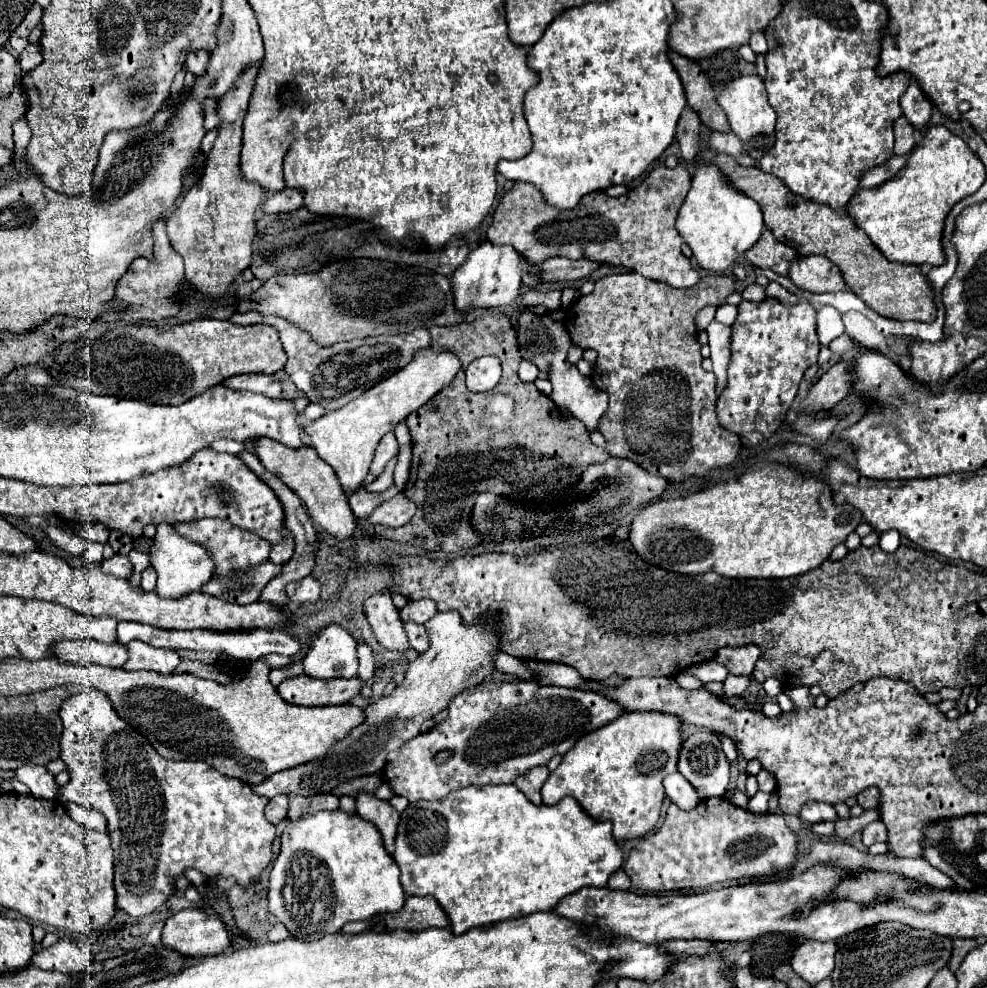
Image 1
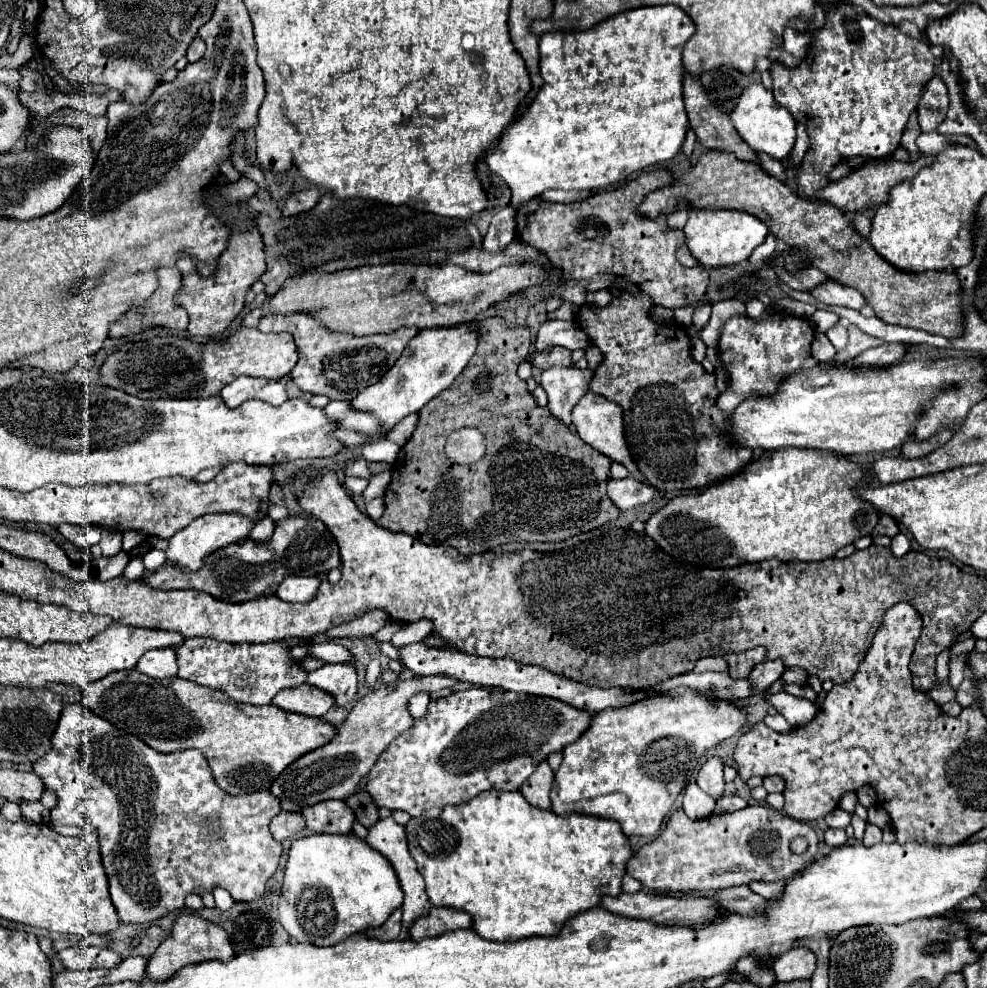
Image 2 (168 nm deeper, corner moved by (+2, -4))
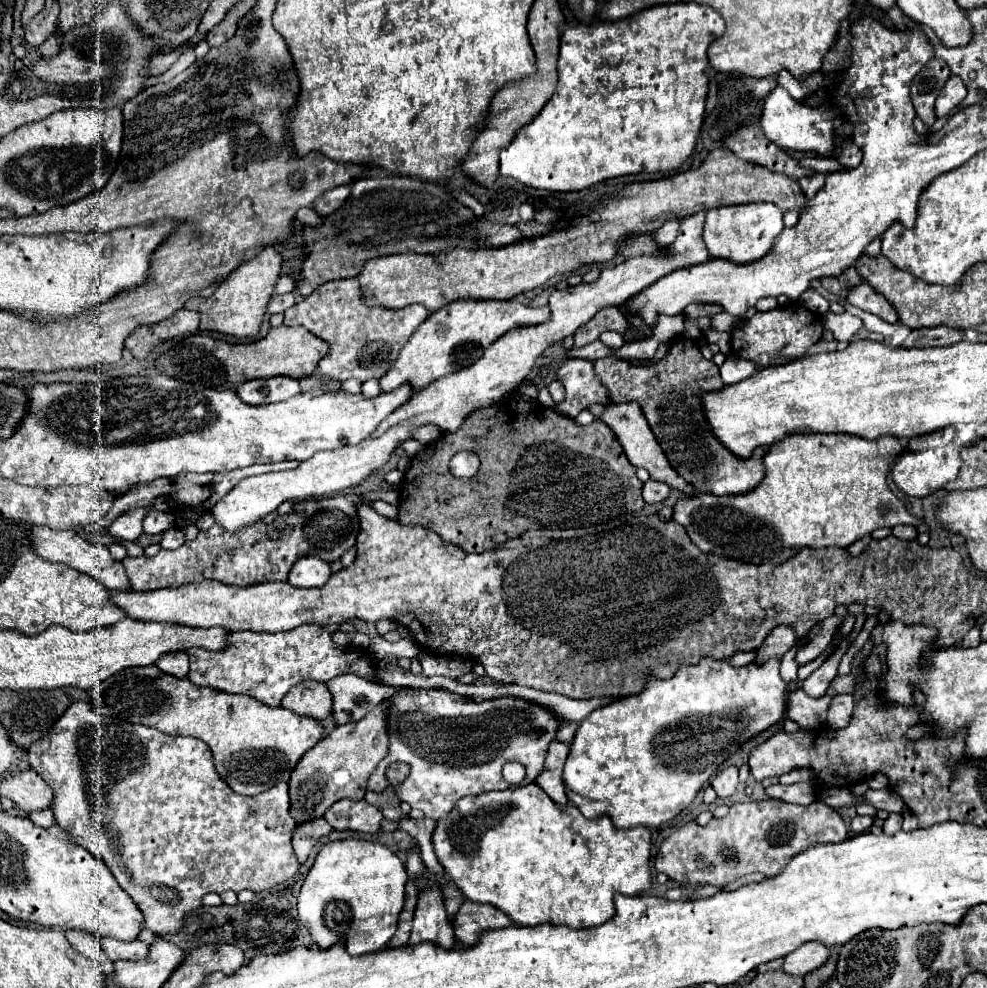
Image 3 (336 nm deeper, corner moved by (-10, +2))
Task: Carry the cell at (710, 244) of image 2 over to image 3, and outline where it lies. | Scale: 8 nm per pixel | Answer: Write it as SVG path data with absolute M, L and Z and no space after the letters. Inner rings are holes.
M740 204L740 206L722 206L708 210L704 222L704 244L712 258L724 258L738 264L746 264L762 258L770 252L776 236L784 230L782 210L774 204Z

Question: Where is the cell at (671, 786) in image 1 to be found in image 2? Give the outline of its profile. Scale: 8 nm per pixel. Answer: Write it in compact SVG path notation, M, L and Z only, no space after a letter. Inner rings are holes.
M690 782L682 796L684 796L682 810L686 812L688 818L698 820L698 818L706 818L706 816L712 814L716 800L712 796L708 796L704 790L700 790L696 782Z

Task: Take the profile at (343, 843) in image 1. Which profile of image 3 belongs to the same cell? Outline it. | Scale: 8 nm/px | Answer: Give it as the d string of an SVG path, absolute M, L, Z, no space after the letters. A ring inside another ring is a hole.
M354 838L326 842L300 888L298 918L320 948L344 940L354 956L376 952L394 936L406 882L408 874L402 860L382 844Z

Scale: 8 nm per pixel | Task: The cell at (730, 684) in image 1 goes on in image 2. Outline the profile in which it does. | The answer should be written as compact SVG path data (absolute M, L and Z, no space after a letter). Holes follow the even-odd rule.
M766 660L766 662L758 664L752 670L752 674L748 676L748 680L752 680L752 686L756 690L766 690L772 682L776 682L782 676L784 670L786 670L784 662L780 662L780 660Z

